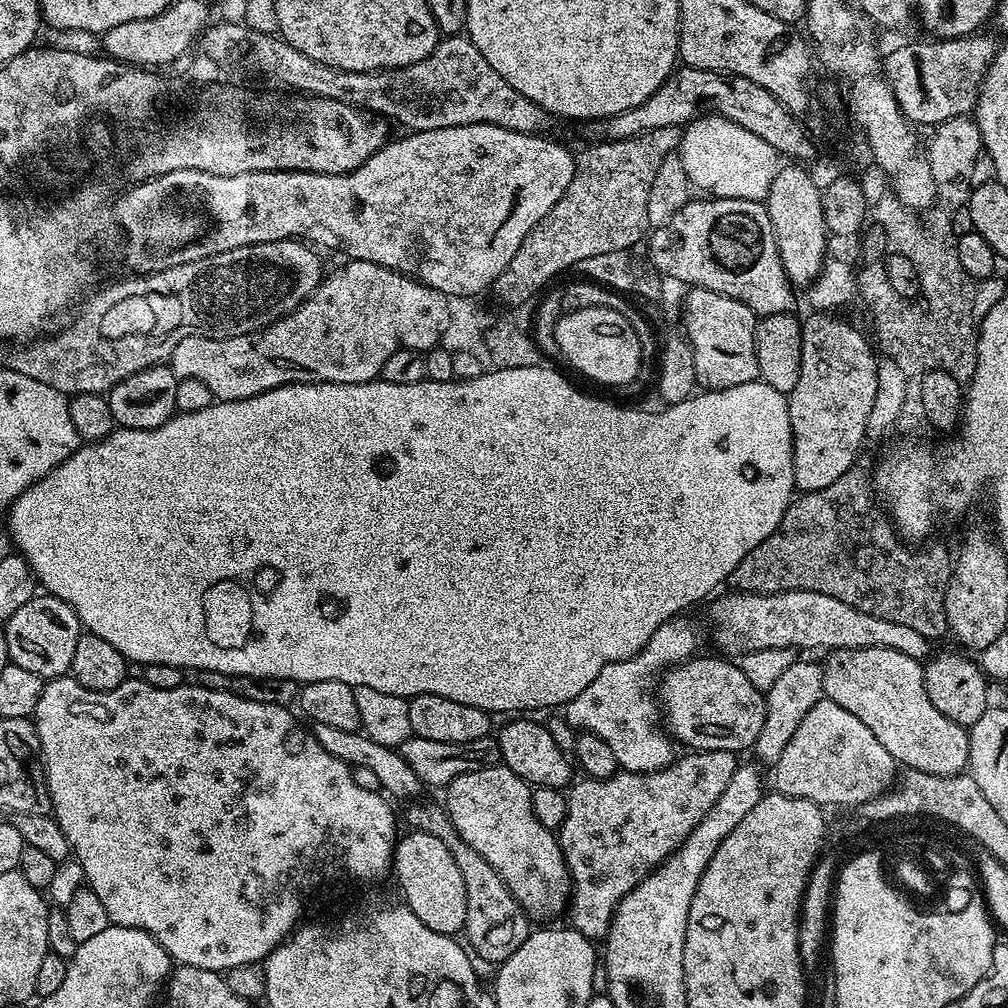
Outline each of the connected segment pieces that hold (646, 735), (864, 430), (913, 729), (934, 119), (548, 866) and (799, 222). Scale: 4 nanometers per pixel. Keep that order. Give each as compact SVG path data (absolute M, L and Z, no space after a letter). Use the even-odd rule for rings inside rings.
M684 614L674 616L658 626L641 652L603 668L578 698L563 705L562 715L568 723L576 730L598 734L598 738L610 746L617 765L625 772L656 772L667 768L674 759L673 741L661 721L660 724L656 721L656 704L648 693L648 683L652 672L663 673L673 664L683 664L697 655L700 632L686 617Z
M819 310L811 314L813 316L802 324L802 370L798 374L798 386L787 393L794 482L801 493L822 490L830 486L830 482L838 482L842 474L854 467L856 455L864 444L864 438L869 435L867 418L878 394L878 356L870 340L868 345L867 338L850 321L843 320L840 314Z
M834 648L822 660L824 696L858 717L870 728L882 746L905 769L929 772L939 776L955 776L968 768L968 732L965 725L950 722L946 714L934 707L926 694L924 664L889 648Z
M973 34L971 36L956 36L952 40L946 40L943 38L932 38L929 44L900 44L888 57L883 57L882 60L882 72L886 77L888 85L892 87L892 93L894 98L898 102L900 111L908 117L909 121L913 125L919 126L919 124L930 124L930 126L937 126L946 122L948 119L954 119L956 117L967 117L969 113L976 107L976 100L980 97L980 83L984 81L984 76L988 73L988 67L992 64L992 60L996 56L998 51L998 40L995 40L992 36L984 36L985 34Z
M497 766L474 770L470 774L462 774L454 778L446 789L448 804L446 811L452 820L454 830L470 846L470 850L476 850L498 872L502 882L510 890L510 894L521 908L524 915L533 921L556 922L560 915L565 915L570 904L572 894L572 875L568 873L568 863L564 860L564 852L560 848L557 833L551 828L542 826L538 818L534 818L532 806L532 788L514 770Z
M788 162L781 165L771 184L764 205L770 218L783 269L792 284L806 288L820 274L826 259L827 228L824 225L821 187L803 169L803 165ZM826 237L826 238L825 238Z

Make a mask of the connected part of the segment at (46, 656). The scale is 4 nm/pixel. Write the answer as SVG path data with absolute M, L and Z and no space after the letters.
M36 594L6 621L2 634L6 638L11 663L39 676L55 678L69 675L74 662L74 646L78 646L82 625L69 604L51 594Z

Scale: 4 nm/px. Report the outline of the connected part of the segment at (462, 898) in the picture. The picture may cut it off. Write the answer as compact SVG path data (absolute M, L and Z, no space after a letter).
M415 830L401 835L396 841L394 876L400 883L403 903L430 930L443 936L455 937L464 931L466 918L466 882L462 882L462 870L454 862L454 854L446 850L446 842L434 834Z

